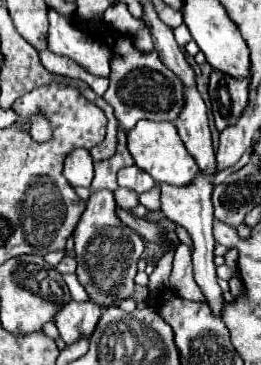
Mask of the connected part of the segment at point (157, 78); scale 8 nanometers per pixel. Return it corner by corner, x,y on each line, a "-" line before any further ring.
112,28
100,30
100,38
110,48
110,88
104,94
104,100
114,108
114,114
120,122
122,130
130,130
138,120
170,120
174,122
184,106
182,96
182,82
178,80
172,70
168,70
158,52
140,52
134,46
134,40
126,34
120,34

